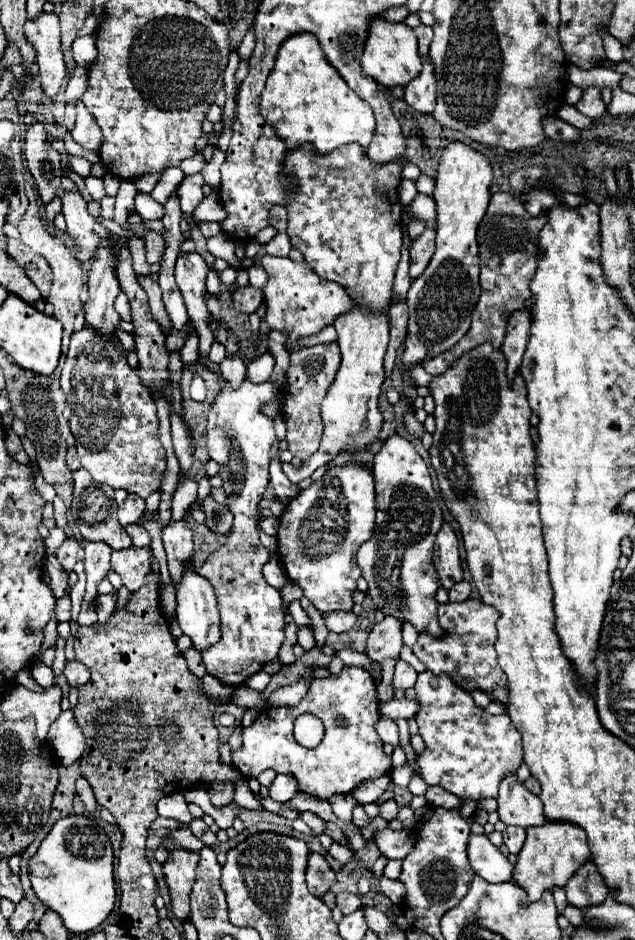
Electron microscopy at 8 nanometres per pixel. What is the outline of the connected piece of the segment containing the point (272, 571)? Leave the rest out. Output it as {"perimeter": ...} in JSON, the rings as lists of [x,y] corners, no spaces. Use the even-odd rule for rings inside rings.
{"perimeter":[[[272,558],[268,561],[262,572],[267,583],[279,591],[289,581],[285,569],[278,559]]]}

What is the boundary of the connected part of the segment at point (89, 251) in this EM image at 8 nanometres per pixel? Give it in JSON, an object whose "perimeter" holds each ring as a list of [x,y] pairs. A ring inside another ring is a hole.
{"perimeter":[[[66,191],[62,197],[62,213],[66,217],[68,235],[88,257],[96,255],[104,241],[112,241],[112,233],[98,225],[94,217],[90,217],[86,211],[86,199],[78,191]]]}

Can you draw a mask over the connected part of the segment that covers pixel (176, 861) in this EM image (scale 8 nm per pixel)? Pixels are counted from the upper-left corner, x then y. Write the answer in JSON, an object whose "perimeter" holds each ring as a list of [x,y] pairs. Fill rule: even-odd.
{"perimeter":[[[172,849],[168,861],[162,867],[164,879],[172,895],[172,913],[182,923],[190,919],[188,895],[192,893],[192,879],[196,879],[196,863],[198,863],[198,853]]]}

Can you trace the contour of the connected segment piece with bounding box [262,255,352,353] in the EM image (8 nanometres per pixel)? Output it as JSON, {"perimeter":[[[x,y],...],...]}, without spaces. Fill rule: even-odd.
{"perimeter":[[[264,255],[262,257],[262,267],[268,273],[268,283],[264,287],[264,297],[266,297],[266,317],[264,321],[268,323],[270,329],[286,333],[286,349],[288,353],[294,353],[300,349],[300,341],[304,337],[316,335],[322,331],[326,325],[334,323],[334,319],[342,313],[346,313],[352,307],[352,297],[344,287],[338,283],[332,283],[328,279],[320,279],[306,261],[294,263],[288,257],[272,257]]]}

